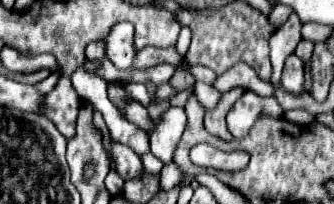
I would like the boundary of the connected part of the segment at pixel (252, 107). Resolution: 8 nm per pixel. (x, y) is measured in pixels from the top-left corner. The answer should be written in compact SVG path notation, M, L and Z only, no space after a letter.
M245 92L227 112L227 126L233 138L245 138L253 124L263 118L281 118L283 108L275 96L259 96L255 92Z

